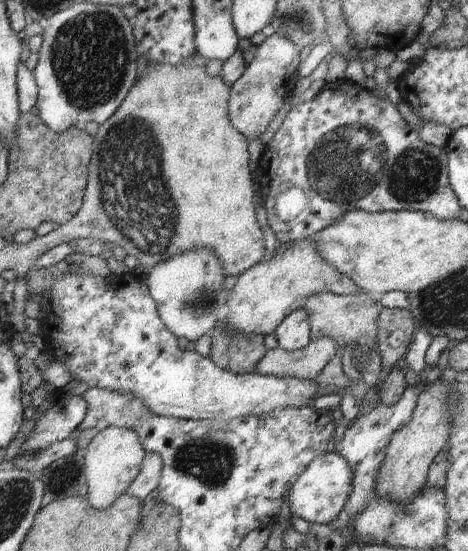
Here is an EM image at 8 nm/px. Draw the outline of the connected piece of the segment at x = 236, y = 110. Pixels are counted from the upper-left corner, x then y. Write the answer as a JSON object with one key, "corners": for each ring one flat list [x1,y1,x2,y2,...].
{"corners":[[268,33,243,76,230,86,229,118,247,140,257,141,286,100,296,92,300,51,284,36]]}

